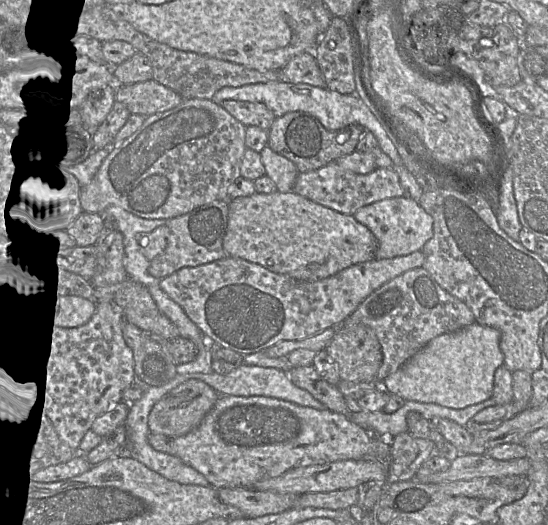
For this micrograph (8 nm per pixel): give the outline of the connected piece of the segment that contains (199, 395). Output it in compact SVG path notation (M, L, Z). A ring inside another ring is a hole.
M191 379L180 384L164 395L152 408L148 416L148 426L153 434L168 438L182 436L193 430L211 410L219 394L201 380Z

